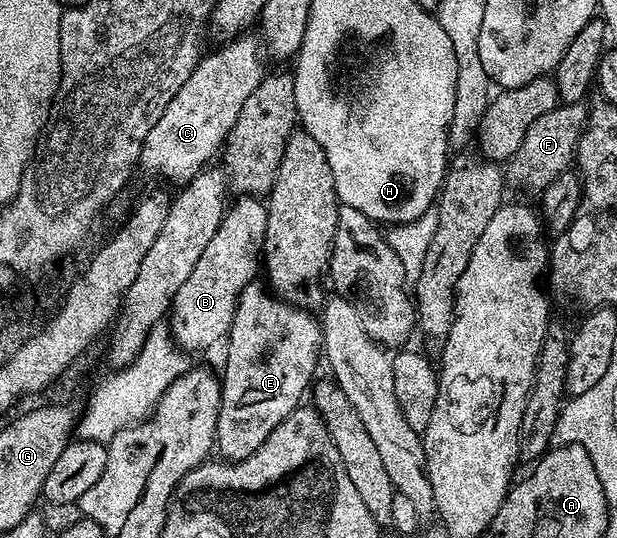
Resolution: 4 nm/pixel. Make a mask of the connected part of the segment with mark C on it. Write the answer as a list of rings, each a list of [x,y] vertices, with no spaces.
[[[246,32],[237,38],[231,38],[219,50],[210,55],[199,57],[196,68],[180,92],[168,100],[164,116],[148,132],[142,142],[142,151],[138,157],[138,166],[158,178],[167,178],[170,182],[185,184],[194,179],[200,171],[207,169],[210,157],[217,155],[226,145],[226,137],[244,108],[244,100],[261,84],[263,55],[260,42],[253,33]]]

